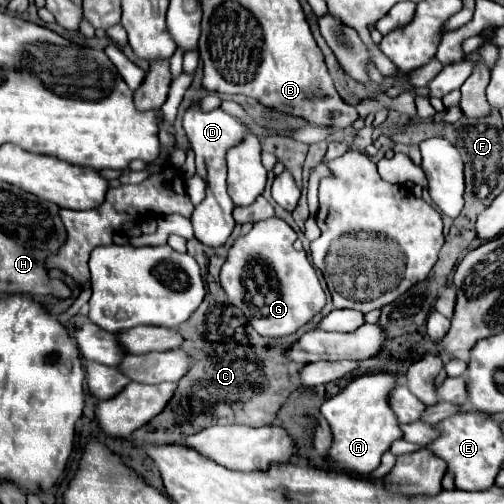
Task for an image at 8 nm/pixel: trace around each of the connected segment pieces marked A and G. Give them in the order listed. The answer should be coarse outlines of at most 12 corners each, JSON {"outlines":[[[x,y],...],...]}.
{"outlines":[[[395,374],[357,376],[323,404],[331,458],[367,476],[403,438]],[[257,222],[221,268],[229,302],[283,338],[325,306],[297,232]]]}

